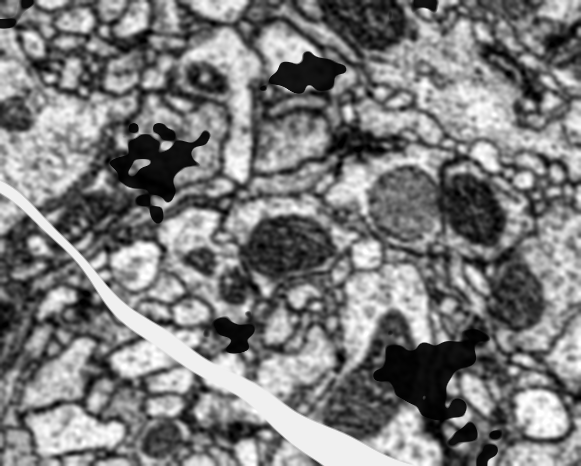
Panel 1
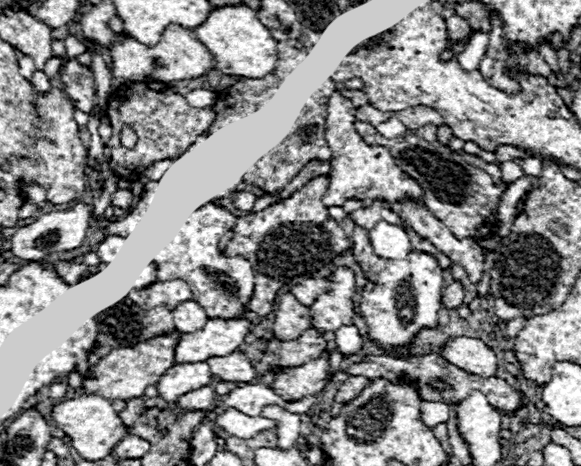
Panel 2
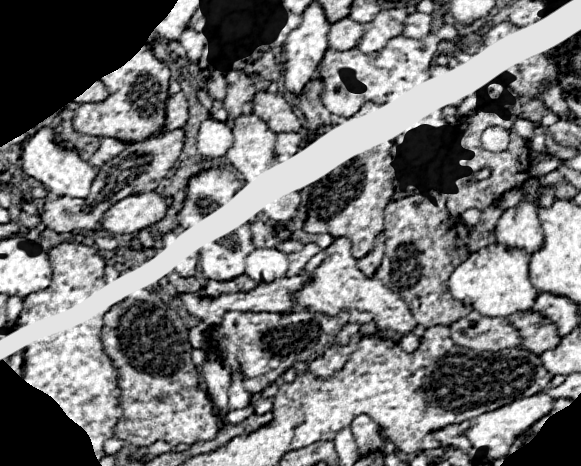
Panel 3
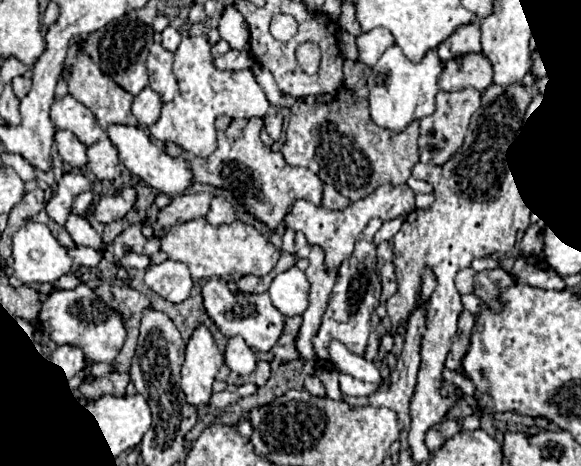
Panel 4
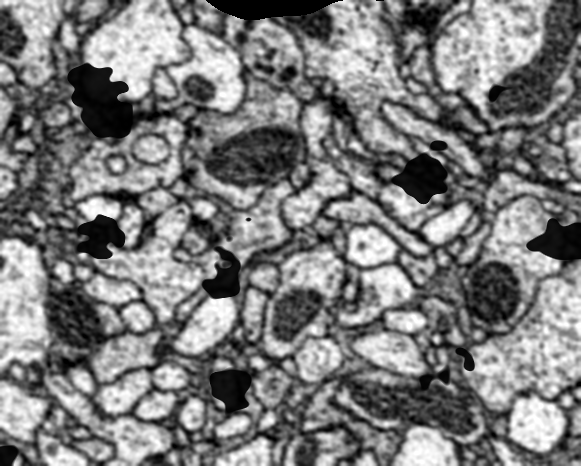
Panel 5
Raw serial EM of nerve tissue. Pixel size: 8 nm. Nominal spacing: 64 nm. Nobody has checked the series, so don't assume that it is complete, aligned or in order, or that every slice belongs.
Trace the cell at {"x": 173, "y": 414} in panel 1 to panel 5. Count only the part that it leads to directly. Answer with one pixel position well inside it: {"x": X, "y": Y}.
{"x": 156, "y": 406}

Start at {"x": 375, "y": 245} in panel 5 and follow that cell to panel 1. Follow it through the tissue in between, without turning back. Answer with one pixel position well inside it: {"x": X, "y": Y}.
{"x": 368, "y": 254}

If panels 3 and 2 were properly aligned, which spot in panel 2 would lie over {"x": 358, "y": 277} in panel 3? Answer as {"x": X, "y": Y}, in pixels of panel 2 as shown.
{"x": 337, "y": 160}

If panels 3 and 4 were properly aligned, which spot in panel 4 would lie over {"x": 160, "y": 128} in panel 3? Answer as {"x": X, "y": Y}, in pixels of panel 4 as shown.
{"x": 133, "y": 318}

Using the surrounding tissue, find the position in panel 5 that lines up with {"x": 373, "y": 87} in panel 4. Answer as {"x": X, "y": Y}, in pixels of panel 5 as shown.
{"x": 203, "y": 101}

